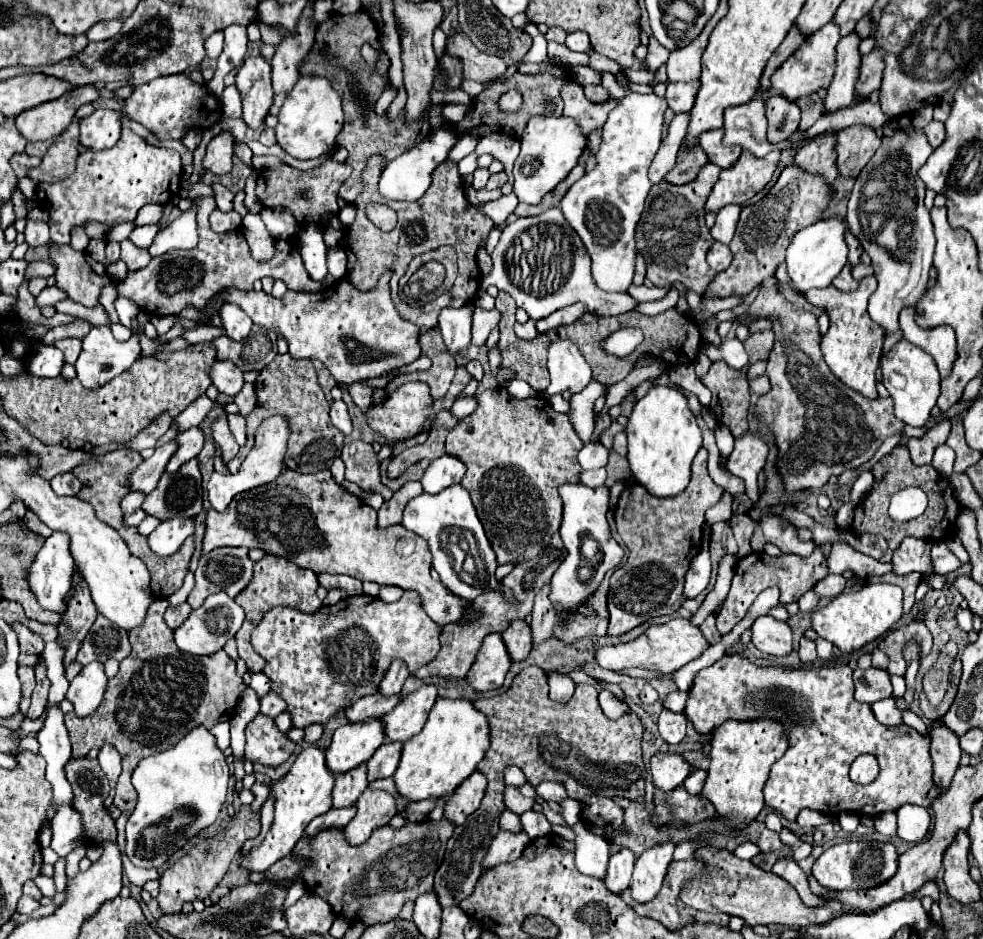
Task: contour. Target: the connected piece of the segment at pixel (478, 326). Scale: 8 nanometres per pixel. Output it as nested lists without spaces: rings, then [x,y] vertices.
[[[476,307],[472,313],[472,345],[484,345],[490,331],[496,329],[500,323],[500,311],[498,309],[482,309]]]

